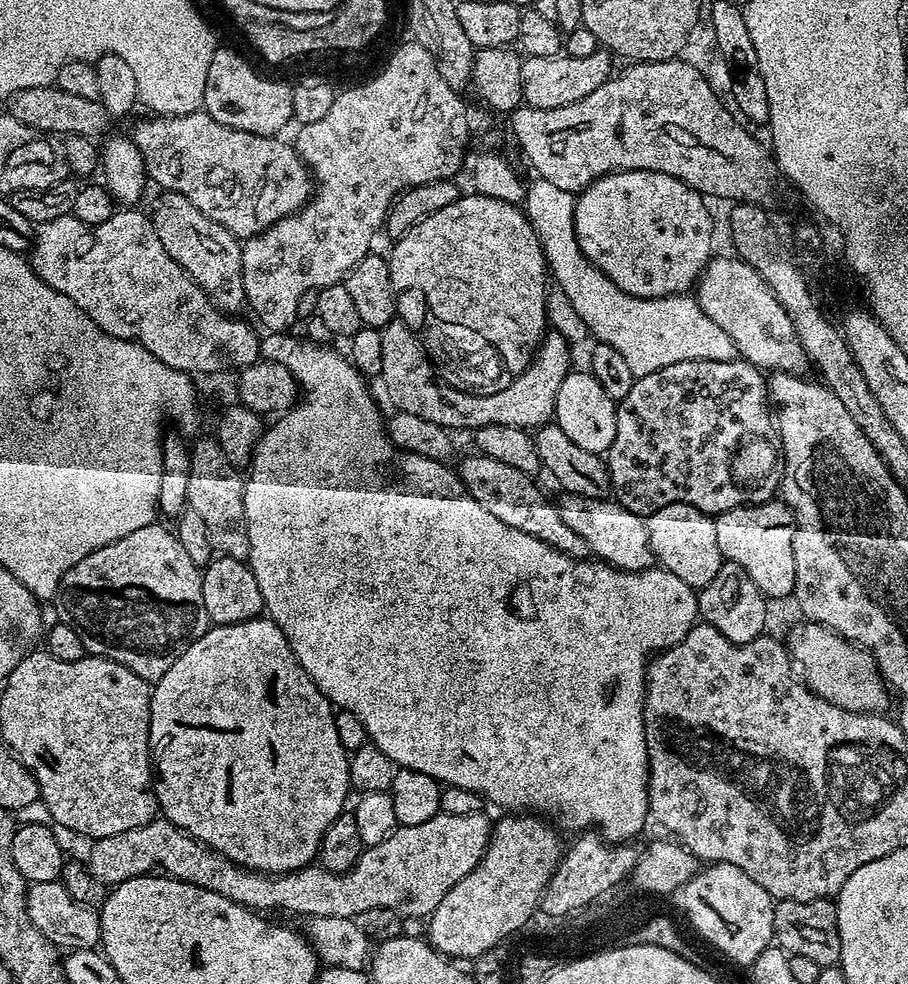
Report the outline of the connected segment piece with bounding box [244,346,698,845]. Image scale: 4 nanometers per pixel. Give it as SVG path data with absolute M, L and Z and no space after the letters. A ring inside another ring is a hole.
M329 346L326 350L326 408L302 408L293 404L287 412L277 415L272 425L265 427L260 433L260 440L252 452L252 462L247 465L246 479L244 482L244 501L246 502L246 526L250 534L250 554L247 565L252 569L254 578L258 578L258 590L262 590L264 599L264 612L267 619L273 620L282 630L286 642L294 650L302 670L310 674L310 678L322 690L322 694L341 712L352 712L362 726L366 726L366 734L369 741L382 750L399 767L418 770L422 774L430 774L430 778L440 781L441 785L462 786L466 790L474 790L484 797L489 805L497 804L500 810L531 810L541 817L548 815L556 816L557 825L565 824L568 828L580 828L576 830L595 829L603 839L613 845L635 841L635 836L644 828L644 823L649 823L648 811L648 747L646 746L646 730L644 729L644 682L648 675L650 658L663 652L666 648L672 648L694 627L698 620L696 607L697 589L686 586L682 578L670 574L670 570L659 566L642 569L638 572L628 572L621 568L612 567L597 558L577 558L568 556L565 552L559 552L554 546L542 542L542 538L534 538L534 534L522 534L522 530L514 530L514 526L506 526L502 518L494 518L489 511L477 507L468 493L462 490L459 475L452 477L444 484L444 501L439 500L440 488L428 481L427 467L421 464L392 464L392 488L384 488L384 480L368 480L368 488L352 488L352 432L364 430L368 426L374 428L386 428L385 421L380 417L380 408L368 389L369 381L360 375L360 371L352 364L347 355L340 356L335 347ZM436 507L444 511L444 516L436 516Z

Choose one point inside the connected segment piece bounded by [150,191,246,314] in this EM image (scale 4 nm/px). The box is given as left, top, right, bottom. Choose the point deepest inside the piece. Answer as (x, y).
(211, 255)

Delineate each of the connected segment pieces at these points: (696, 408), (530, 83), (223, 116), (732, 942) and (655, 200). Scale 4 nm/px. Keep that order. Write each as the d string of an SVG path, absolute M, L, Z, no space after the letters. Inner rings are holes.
M743 358L727 360L726 362L714 362L713 360L674 362L670 366L662 366L658 370L654 370L654 374L637 376L630 394L626 394L626 398L622 398L617 403L616 437L606 453L610 478L612 479L612 496L615 501L625 507L626 510L632 511L643 518L647 518L660 508L665 508L671 504L689 504L700 512L707 512L713 518L726 510L734 510L740 507L746 500L742 490L744 488L738 483L736 477L732 475L731 464L724 468L724 456L720 456L720 452L716 452L716 448L720 448L720 440L708 440L708 416L766 416L767 394L768 386L765 373L761 369L755 368L754 365L749 364Z
M597 50L586 58L574 58L567 54L550 58L527 57L522 66L522 94L524 104L530 108L557 108L570 106L570 102L578 102L586 98L586 94L594 94L598 86L602 86L614 74L612 68L613 53L608 50Z
M217 47L210 58L210 68L206 70L206 90L204 91L203 111L214 118L214 122L222 122L222 126L234 126L234 130L246 130L250 134L262 134L263 136L281 135L287 124L293 123L292 119L292 90L286 83L280 80L267 80L259 76L242 57L228 48Z
M719 862L701 867L682 889L684 912L696 932L736 964L750 966L773 943L774 897L738 866Z
M607 172L605 176L599 176L583 192L579 193L575 197L575 202L574 230L576 231L578 246L581 247L582 254L592 264L596 265L598 270L602 271L606 277L610 278L610 281L614 282L620 290L631 296L653 300L663 296L679 296L687 293L699 280L701 272L704 271L704 267L708 265L708 261L714 255L714 249L712 249L712 212L704 205L707 204L705 197L670 174L662 174L661 172Z

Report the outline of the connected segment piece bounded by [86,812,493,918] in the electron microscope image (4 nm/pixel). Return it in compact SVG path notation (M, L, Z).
M484 812L466 814L465 816L445 816L443 814L430 818L430 822L418 822L418 826L398 826L386 838L377 844L369 844L358 862L348 872L327 872L319 866L300 868L296 872L254 872L235 864L226 854L214 850L201 840L195 840L189 832L183 832L178 826L163 818L146 822L146 826L134 826L134 830L122 830L122 834L107 836L101 840L91 841L87 846L86 863L90 874L103 884L115 886L130 878L147 876L159 870L175 879L193 884L206 890L214 890L214 894L222 894L222 898L230 898L244 908L253 910L268 910L264 908L281 908L284 912L297 912L301 918L309 916L351 916L359 918L362 910L374 910L374 906L394 908L401 916L421 916L427 918L432 911L446 898L446 894L478 862L488 851L492 839L493 821L487 820Z

